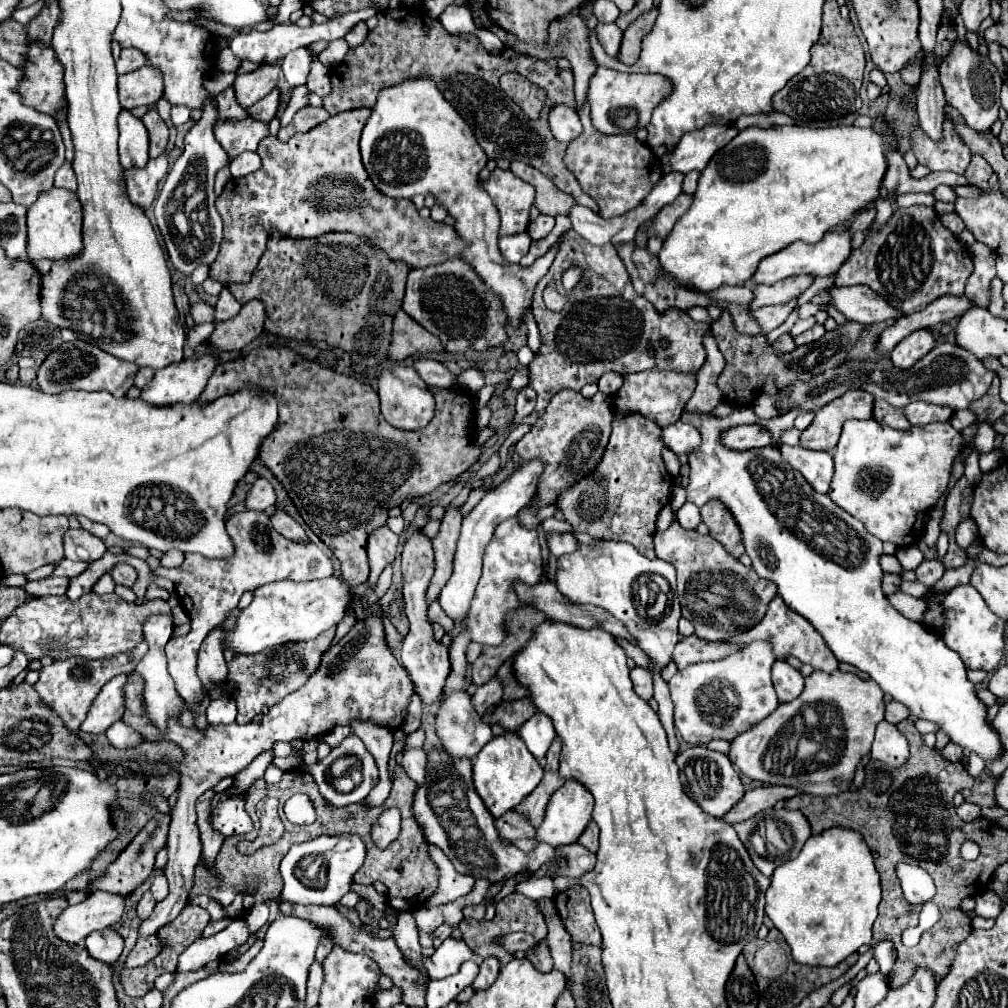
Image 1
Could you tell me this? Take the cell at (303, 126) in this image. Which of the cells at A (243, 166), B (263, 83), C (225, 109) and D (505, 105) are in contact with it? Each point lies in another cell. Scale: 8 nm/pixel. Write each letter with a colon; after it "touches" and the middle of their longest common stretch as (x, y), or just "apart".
A: apart
B: apart
C: apart
D: touches (326, 110)

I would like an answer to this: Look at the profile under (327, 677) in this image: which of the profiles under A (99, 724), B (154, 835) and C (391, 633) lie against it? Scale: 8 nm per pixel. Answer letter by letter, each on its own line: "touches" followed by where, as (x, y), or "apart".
A: touches (123, 696)
B: touches (168, 830)
C: touches (384, 632)

